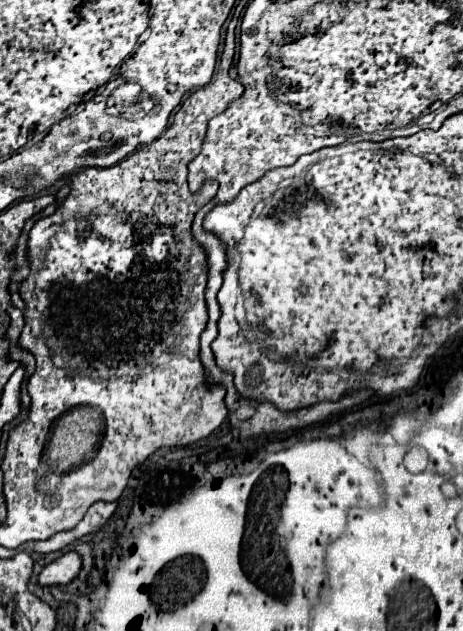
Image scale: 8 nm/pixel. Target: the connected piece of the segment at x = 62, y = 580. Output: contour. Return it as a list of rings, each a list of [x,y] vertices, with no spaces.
[[[64,553],[56,561],[48,563],[40,573],[38,573],[38,583],[40,585],[66,585],[70,583],[78,573],[80,573],[82,561],[76,553]]]

